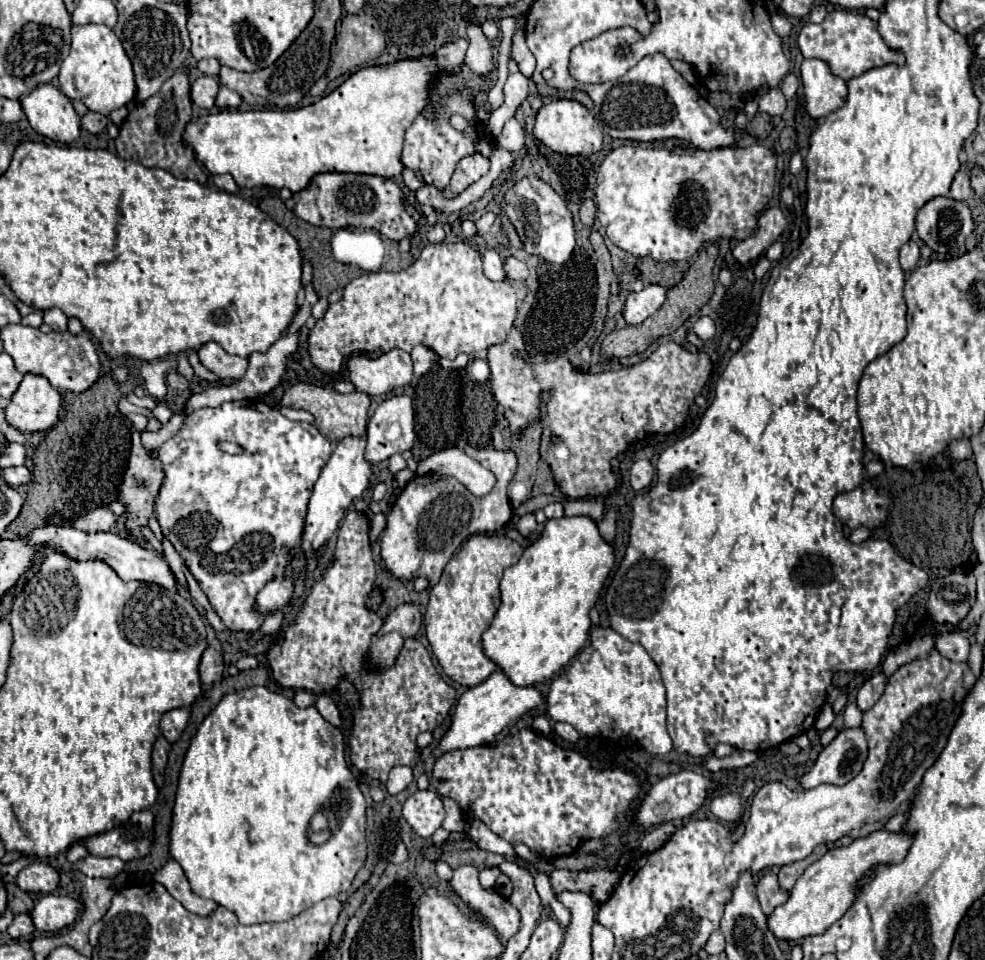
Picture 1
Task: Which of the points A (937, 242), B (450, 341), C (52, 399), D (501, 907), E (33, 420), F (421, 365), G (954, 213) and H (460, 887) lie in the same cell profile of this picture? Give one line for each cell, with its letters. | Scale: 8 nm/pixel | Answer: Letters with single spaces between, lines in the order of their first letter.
A G
B
C E
D H
F

